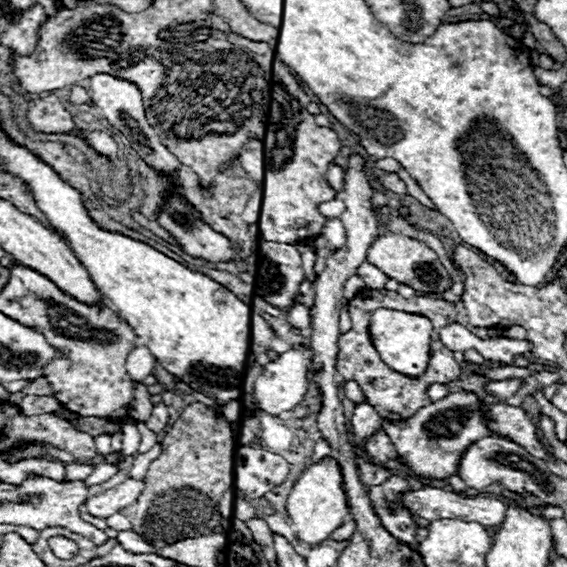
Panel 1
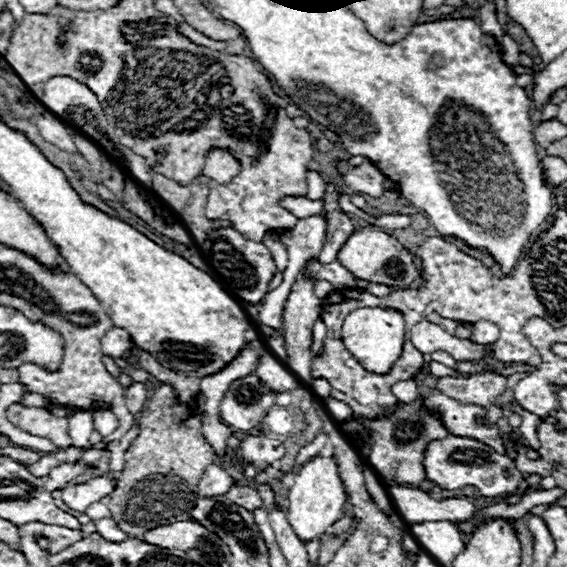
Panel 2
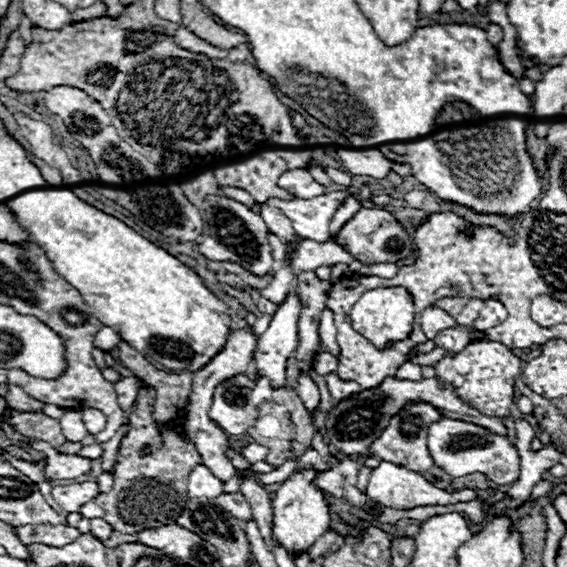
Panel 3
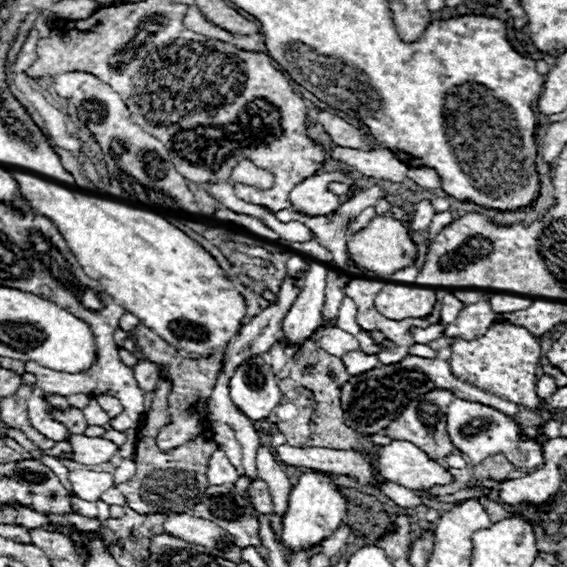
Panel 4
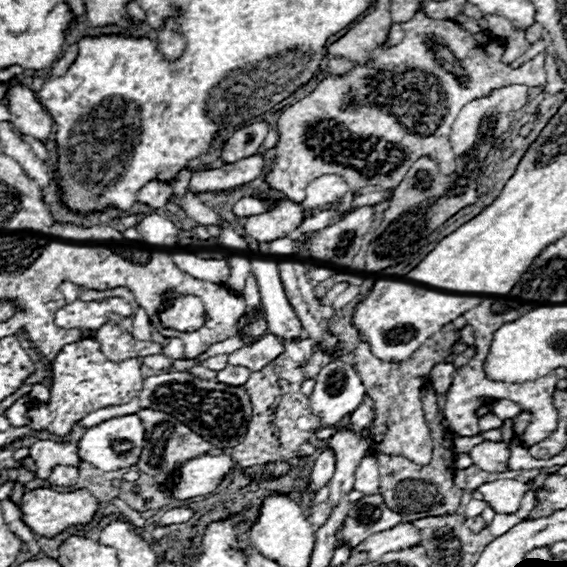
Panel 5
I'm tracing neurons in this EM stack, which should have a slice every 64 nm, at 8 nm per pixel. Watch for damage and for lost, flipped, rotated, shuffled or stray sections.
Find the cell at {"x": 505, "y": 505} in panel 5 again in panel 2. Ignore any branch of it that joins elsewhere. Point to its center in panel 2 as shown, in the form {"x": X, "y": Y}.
{"x": 80, "y": 497}

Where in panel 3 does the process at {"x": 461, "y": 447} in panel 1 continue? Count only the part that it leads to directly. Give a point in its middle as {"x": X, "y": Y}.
{"x": 406, "y": 441}

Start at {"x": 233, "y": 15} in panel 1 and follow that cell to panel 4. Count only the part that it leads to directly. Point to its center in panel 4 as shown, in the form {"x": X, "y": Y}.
{"x": 207, "y": 1}

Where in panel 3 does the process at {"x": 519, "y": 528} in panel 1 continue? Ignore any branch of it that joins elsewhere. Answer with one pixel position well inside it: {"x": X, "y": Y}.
{"x": 488, "y": 566}

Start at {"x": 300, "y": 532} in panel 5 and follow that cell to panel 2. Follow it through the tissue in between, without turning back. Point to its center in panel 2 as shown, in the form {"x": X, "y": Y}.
{"x": 317, "y": 498}

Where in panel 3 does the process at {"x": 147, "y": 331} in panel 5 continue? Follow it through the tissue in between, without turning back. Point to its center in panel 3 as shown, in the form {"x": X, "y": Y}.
{"x": 432, "y": 320}

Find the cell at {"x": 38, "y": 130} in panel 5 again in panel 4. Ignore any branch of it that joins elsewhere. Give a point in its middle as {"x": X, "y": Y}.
{"x": 566, "y": 80}

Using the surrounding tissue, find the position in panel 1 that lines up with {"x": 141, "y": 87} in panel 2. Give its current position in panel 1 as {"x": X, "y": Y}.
{"x": 177, "y": 90}

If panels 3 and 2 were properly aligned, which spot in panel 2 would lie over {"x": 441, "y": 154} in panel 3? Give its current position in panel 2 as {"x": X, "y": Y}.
{"x": 438, "y": 173}

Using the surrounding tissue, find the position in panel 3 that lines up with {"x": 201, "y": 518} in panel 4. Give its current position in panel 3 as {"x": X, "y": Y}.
{"x": 180, "y": 530}

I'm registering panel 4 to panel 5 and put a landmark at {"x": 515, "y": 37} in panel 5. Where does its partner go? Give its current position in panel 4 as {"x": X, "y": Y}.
{"x": 66, "y": 24}

